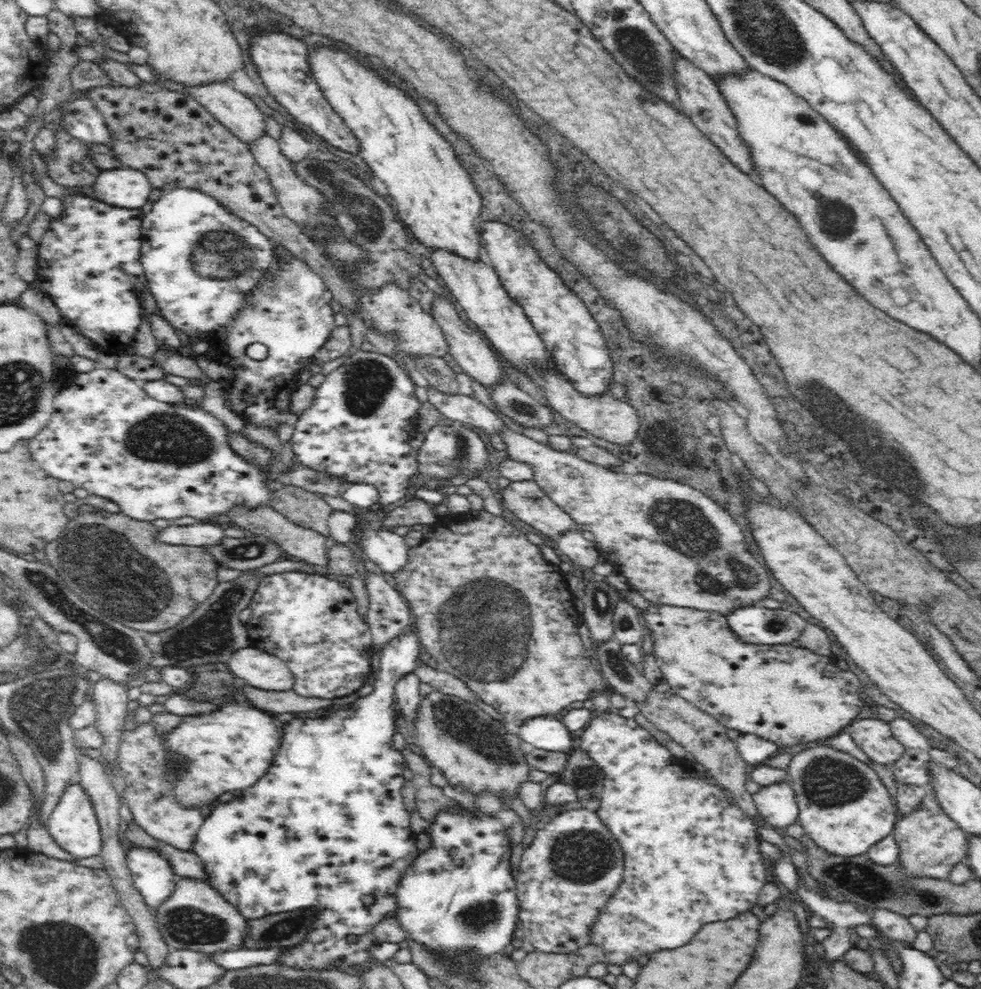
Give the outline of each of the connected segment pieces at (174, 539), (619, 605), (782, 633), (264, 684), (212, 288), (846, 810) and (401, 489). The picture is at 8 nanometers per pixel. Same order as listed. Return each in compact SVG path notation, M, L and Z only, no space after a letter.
M200 522L194 526L166 526L156 532L156 540L164 544L176 544L176 546L194 546L194 548L206 548L212 544L218 544L224 536L224 530L216 528L214 524Z
M618 600L612 612L614 640L618 640L620 644L642 644L642 638L646 636L642 610L636 608L632 602Z
M764 606L740 608L726 616L728 628L740 642L756 646L790 644L806 630L806 620L788 608L768 610Z
M240 648L232 652L228 662L228 670L232 676L240 676L248 682L248 686L256 686L262 690L276 690L284 692L290 690L294 684L292 672L288 666L266 652L264 648Z
M172 190L154 202L142 220L140 262L146 270L148 290L154 294L170 326L174 330L184 330L188 336L196 336L200 330L220 332L220 328L238 310L242 298L250 292L250 288L256 288L268 266L274 262L274 246L272 240L256 226L226 210L216 198L200 190Z
M828 746L802 748L794 752L786 780L796 794L800 806L798 820L806 834L832 856L862 856L890 836L898 824L898 806L892 804L892 796L876 772L846 752Z
M362 352L348 356L342 366L330 372L324 382L316 388L316 396L310 408L306 408L300 416L294 418L294 434L292 434L292 450L300 464L324 472L332 478L346 480L348 484L354 482L370 482L378 490L376 508L382 512L390 510L406 500L410 478L418 472L418 452L410 446L410 440L416 434L412 420L418 416L420 402L414 398L414 384L410 376L406 376L394 360L384 354Z

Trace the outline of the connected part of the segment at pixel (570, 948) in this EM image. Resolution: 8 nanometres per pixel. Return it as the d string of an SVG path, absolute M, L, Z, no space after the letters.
M578 808L554 816L538 826L534 840L524 848L520 868L516 874L520 898L520 922L524 938L544 954L570 954L590 944L590 932L600 912L606 910L612 894L624 878L624 852L614 834L600 820L598 812Z

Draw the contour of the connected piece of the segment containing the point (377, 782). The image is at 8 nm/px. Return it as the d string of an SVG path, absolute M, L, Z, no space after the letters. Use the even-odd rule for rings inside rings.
M408 632L408 634L400 634L396 638L392 638L388 642L388 646L384 646L382 650L382 670L378 672L378 680L376 680L376 690L374 694L370 696L364 696L364 698L358 698L356 704L354 704L354 710L340 710L340 712L334 712L334 716L326 718L326 720L292 720L292 722L286 722L286 726L282 728L282 746L276 750L276 756L274 756L274 764L268 768L268 772L256 782L256 786L252 786L250 790L246 790L246 796L242 800L236 800L234 804L224 804L220 808L216 808L210 818L206 818L206 822L200 826L200 832L196 836L196 842L194 842L194 852L200 856L200 860L204 862L206 866L206 874L208 874L208 884L212 888L216 888L228 902L232 902L232 906L238 908L240 914L244 914L246 918L250 920L258 920L262 916L268 916L268 914L278 914L278 912L288 912L288 910L298 910L298 908L310 908L316 912L316 920L314 920L314 926L306 938L306 942L286 950L286 956L280 958L280 966L292 966L292 968L302 968L302 970L312 970L312 968L320 968L320 970L340 970L344 972L342 968L346 968L346 964L370 964L368 960L372 958L370 954L366 954L360 946L366 946L372 942L370 936L360 936L360 934L366 934L370 930L370 924L378 924L382 922L384 918L392 916L398 908L398 900L396 900L396 882L400 878L400 872L404 866L408 866L412 862L414 856L418 856L416 852L420 852L416 848L416 844L412 842L414 840L414 834L410 832L410 812L404 808L404 800L402 800L402 794L400 794L400 788L402 788L402 782L404 782L404 776L402 776L402 768L406 766L404 762L404 756L402 752L398 752L394 746L392 746L392 738L394 738L394 718L390 716L390 710L386 710L392 702L394 702L394 686L396 682L414 672L420 662L418 658L422 656L420 654L420 636L416 636L414 632ZM364 894L374 894L376 896L376 904L366 908L362 906L360 898Z

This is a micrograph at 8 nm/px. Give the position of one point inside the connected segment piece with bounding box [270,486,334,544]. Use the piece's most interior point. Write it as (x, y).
(306, 509)

